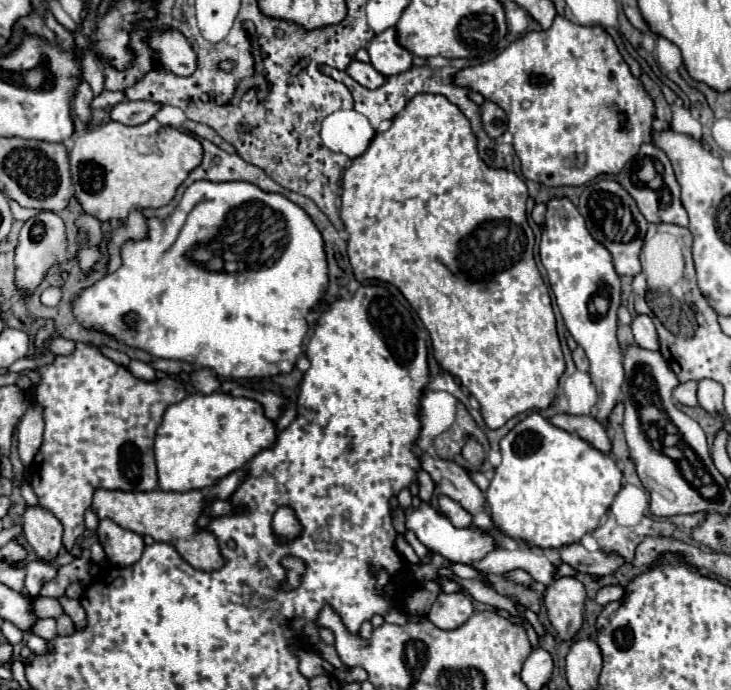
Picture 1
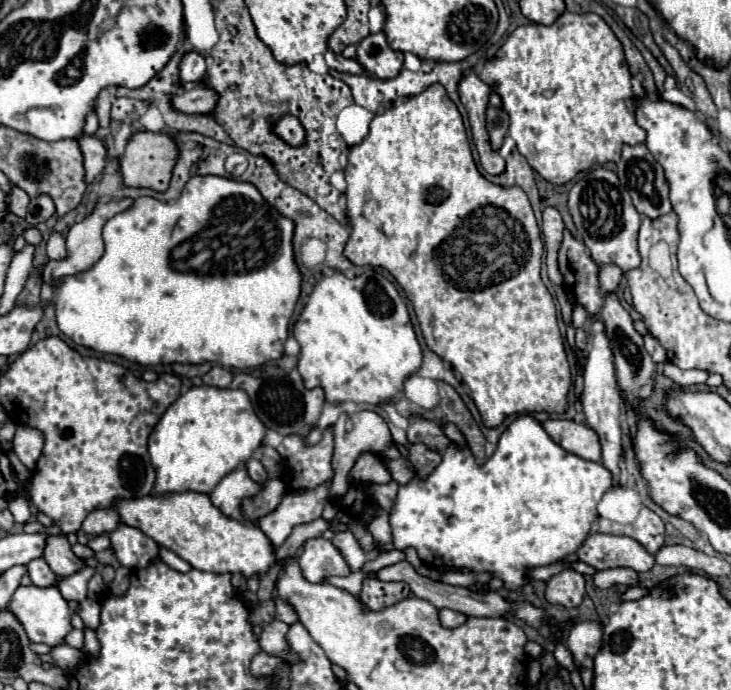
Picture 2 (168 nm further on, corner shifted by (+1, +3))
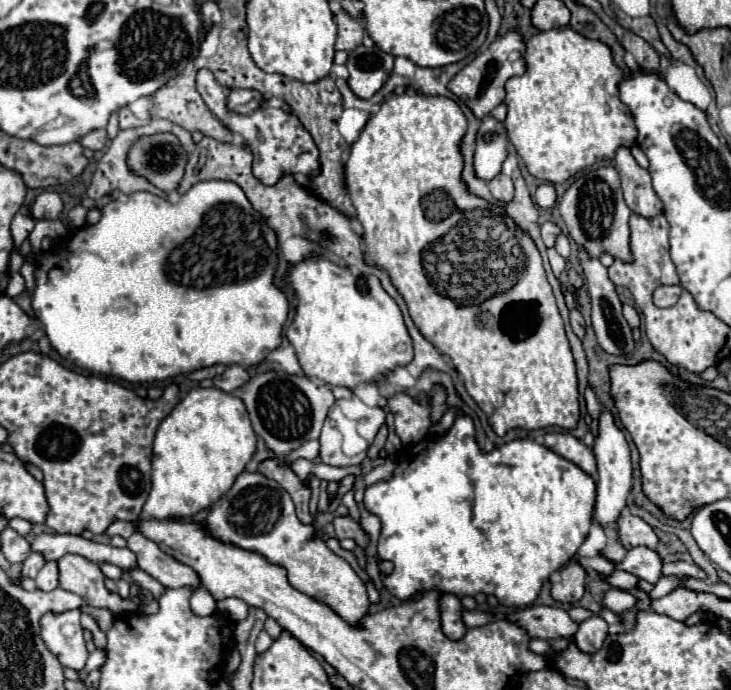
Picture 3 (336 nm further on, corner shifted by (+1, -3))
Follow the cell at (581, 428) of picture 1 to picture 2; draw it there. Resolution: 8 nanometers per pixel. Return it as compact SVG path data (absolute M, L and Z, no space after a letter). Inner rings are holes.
M548 419L542 427L566 451L588 461L600 461L600 441L588 425L568 419Z

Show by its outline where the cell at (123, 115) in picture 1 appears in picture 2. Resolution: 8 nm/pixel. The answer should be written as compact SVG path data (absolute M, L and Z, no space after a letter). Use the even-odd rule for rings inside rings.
M200 83L194 89L176 95L172 103L178 111L184 113L212 113L218 103L218 93L206 83Z

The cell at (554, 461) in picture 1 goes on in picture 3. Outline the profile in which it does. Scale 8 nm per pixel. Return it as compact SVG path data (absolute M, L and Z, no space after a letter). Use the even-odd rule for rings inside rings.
M462 415L444 437L408 447L406 461L396 467L392 479L366 489L364 505L382 521L378 555L394 561L392 575L382 581L394 597L410 601L426 589L452 591L460 597L482 591L496 595L504 607L520 609L530 605L544 579L580 549L590 531L594 497L596 483L588 473L534 439L514 439L492 453L482 453L476 445L472 419Z

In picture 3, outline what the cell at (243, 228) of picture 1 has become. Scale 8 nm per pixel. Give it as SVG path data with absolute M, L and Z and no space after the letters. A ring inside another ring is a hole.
M202 181L192 185L186 195L181 196L176 205L152 193L130 195L128 201L112 201L102 207L102 219L92 227L80 227L68 235L62 243L62 253L52 249L44 253L42 263L36 263L36 289L32 297L32 307L38 319L44 323L44 331L54 345L54 349L64 357L74 361L80 369L88 369L100 375L120 377L132 383L162 381L174 375L190 373L216 363L222 365L256 365L266 359L266 355L278 349L282 341L282 327L288 317L288 299L274 285L274 273L278 265L278 235L268 227L266 219L252 207L244 191L236 183L228 181Z

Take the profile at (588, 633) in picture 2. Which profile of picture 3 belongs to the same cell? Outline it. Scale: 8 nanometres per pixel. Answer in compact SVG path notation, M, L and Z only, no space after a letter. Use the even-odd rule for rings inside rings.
M592 615L578 625L578 631L574 633L572 639L580 651L596 653L602 647L606 635L608 635L608 623L600 615Z

